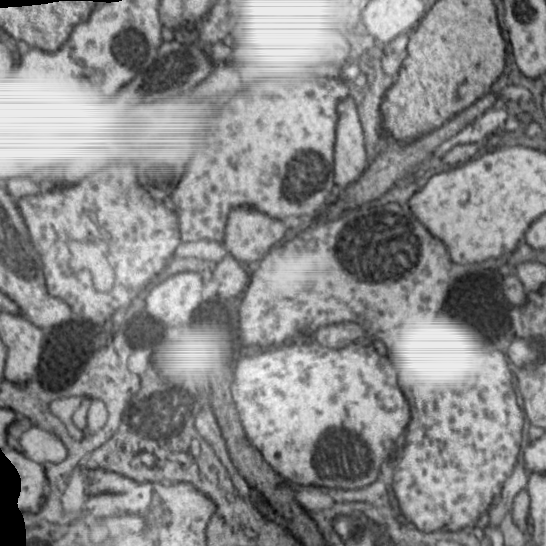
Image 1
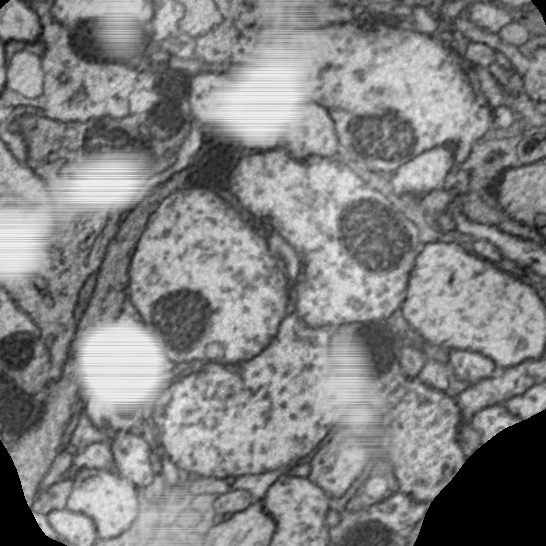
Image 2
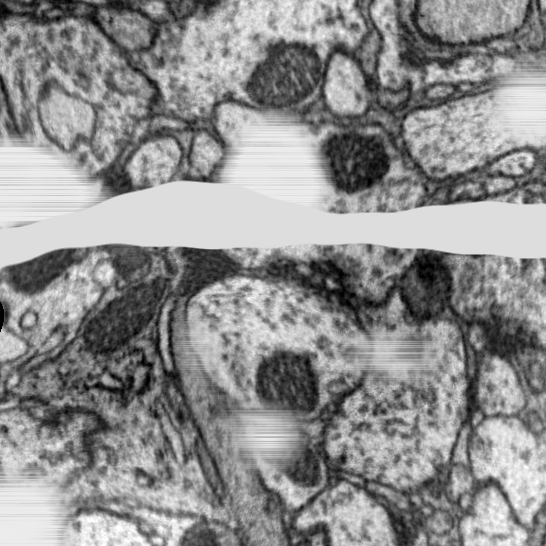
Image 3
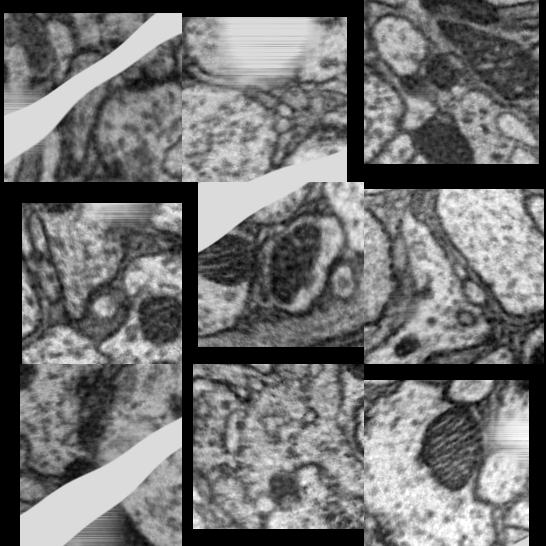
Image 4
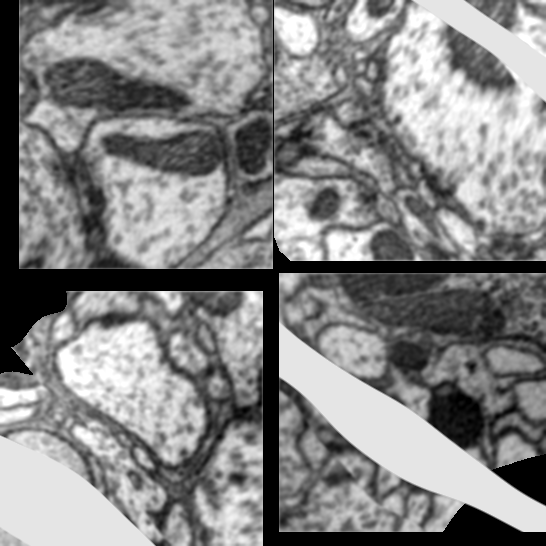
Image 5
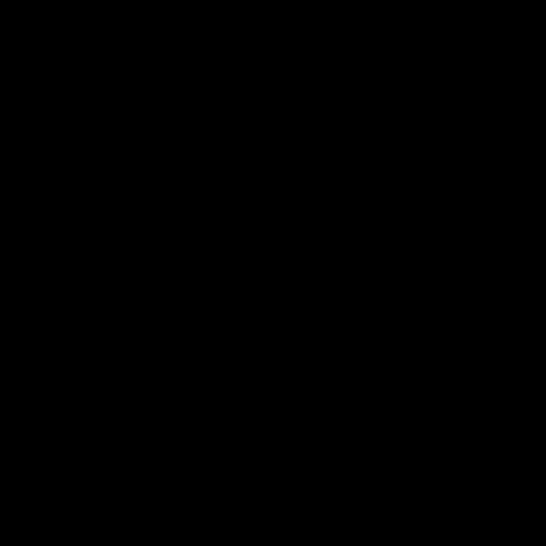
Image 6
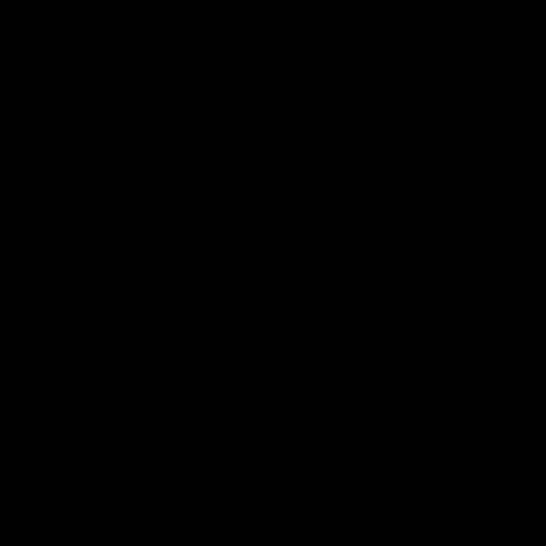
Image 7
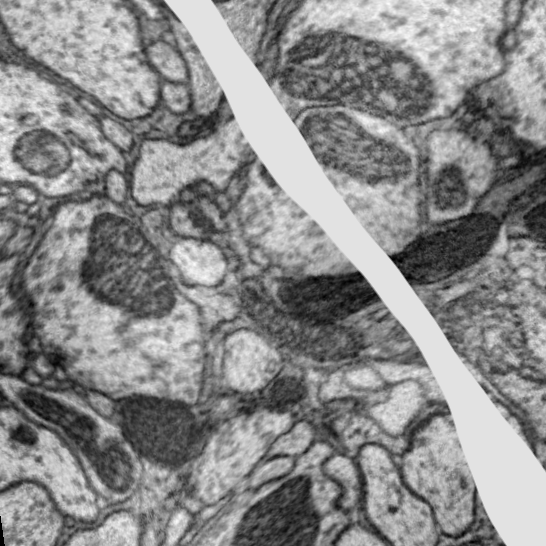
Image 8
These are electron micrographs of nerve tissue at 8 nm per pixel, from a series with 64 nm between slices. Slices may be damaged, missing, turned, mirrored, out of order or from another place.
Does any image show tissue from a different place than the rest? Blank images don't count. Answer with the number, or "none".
none

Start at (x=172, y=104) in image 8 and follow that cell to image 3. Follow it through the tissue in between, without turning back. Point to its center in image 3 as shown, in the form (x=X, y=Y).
(x=462, y=189)

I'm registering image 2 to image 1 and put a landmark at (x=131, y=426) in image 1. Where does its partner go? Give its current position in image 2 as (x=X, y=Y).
(x=87, y=129)

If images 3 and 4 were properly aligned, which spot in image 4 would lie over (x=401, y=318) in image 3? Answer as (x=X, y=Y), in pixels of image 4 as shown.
(x=131, y=334)

